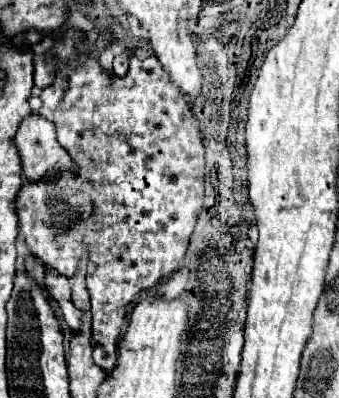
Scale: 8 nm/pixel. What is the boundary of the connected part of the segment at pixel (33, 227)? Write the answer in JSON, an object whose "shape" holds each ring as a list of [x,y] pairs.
{"shape":[[[81,56],[79,58],[79,66],[71,68],[65,66],[63,70],[59,70],[55,82],[47,88],[43,88],[41,92],[41,100],[43,100],[43,108],[39,110],[39,116],[51,120],[57,128],[57,140],[59,144],[75,158],[75,162],[79,164],[79,176],[71,178],[71,176],[61,176],[59,182],[25,182],[19,196],[17,196],[17,216],[19,216],[19,228],[25,234],[29,252],[39,258],[43,264],[53,266],[57,272],[71,276],[75,272],[77,266],[77,252],[85,252],[89,250],[89,264],[87,264],[87,290],[91,296],[91,314],[93,314],[93,334],[95,334],[95,350],[93,350],[93,358],[97,366],[103,366],[103,370],[111,372],[111,366],[115,366],[115,358],[117,358],[117,338],[121,334],[121,326],[125,320],[125,306],[141,292],[141,290],[149,290],[155,288],[163,276],[169,276],[171,272],[175,272],[181,266],[181,260],[185,256],[187,250],[187,242],[189,236],[193,232],[193,226],[197,222],[197,216],[203,208],[203,194],[205,194],[205,146],[203,146],[203,134],[199,128],[199,120],[195,118],[191,106],[187,106],[187,102],[183,102],[183,96],[179,94],[179,90],[175,90],[175,86],[171,86],[171,82],[167,82],[167,74],[163,74],[163,68],[159,66],[159,62],[155,62],[155,56],[149,56],[145,60],[139,60],[137,56],[133,56],[133,64],[129,68],[129,74],[125,78],[117,78],[113,76],[109,80],[109,76],[105,74],[105,70],[101,68],[99,60],[91,58],[91,56]]]}

